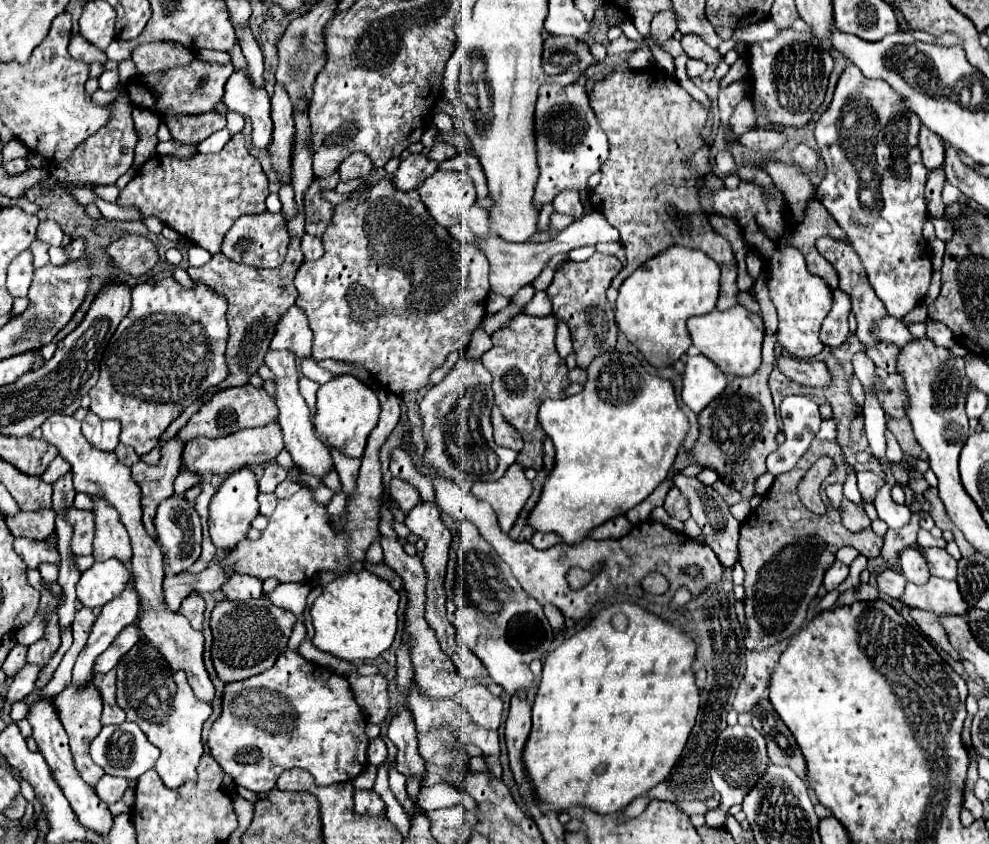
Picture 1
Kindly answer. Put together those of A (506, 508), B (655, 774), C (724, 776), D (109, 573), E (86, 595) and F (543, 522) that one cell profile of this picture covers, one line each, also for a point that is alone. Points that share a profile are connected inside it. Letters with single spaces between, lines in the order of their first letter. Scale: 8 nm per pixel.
A
B
C
D E
F

